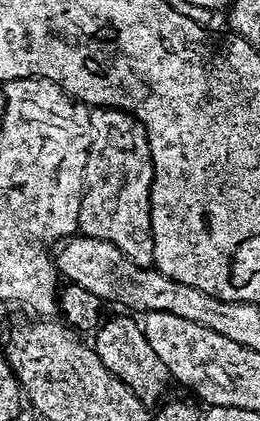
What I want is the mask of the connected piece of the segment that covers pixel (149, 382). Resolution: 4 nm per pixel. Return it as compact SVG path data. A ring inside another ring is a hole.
M118 314L122 315L116 316L115 319L108 320L107 318L97 328L98 336L92 339L92 346L100 357L100 361L104 361L107 369L116 377L120 377L124 385L128 385L128 389L136 393L136 397L140 397L147 405L153 404L153 399L163 398L161 395L165 393L166 386L172 383L170 370L157 356L156 349L152 349L152 345L148 343L148 337L142 331L141 322L129 314ZM129 317L134 319L129 319Z

